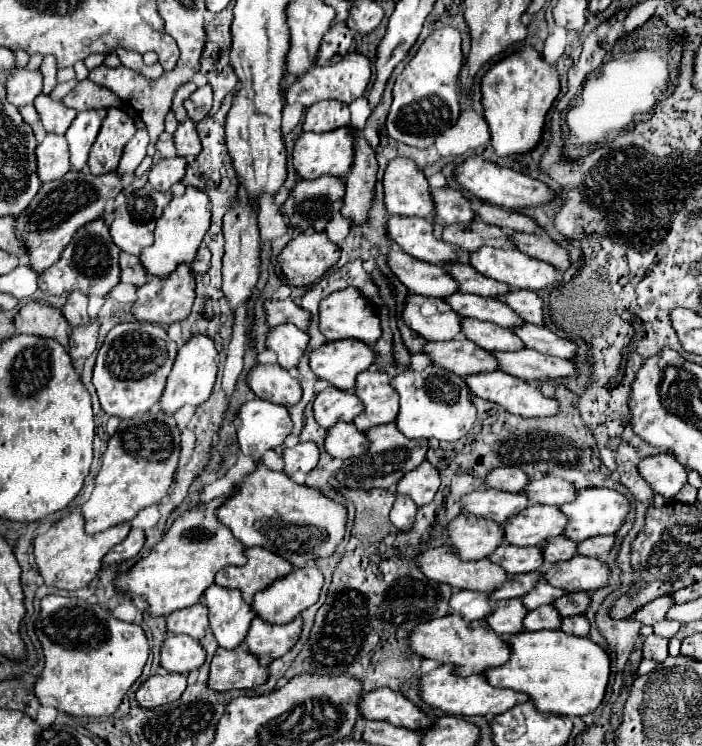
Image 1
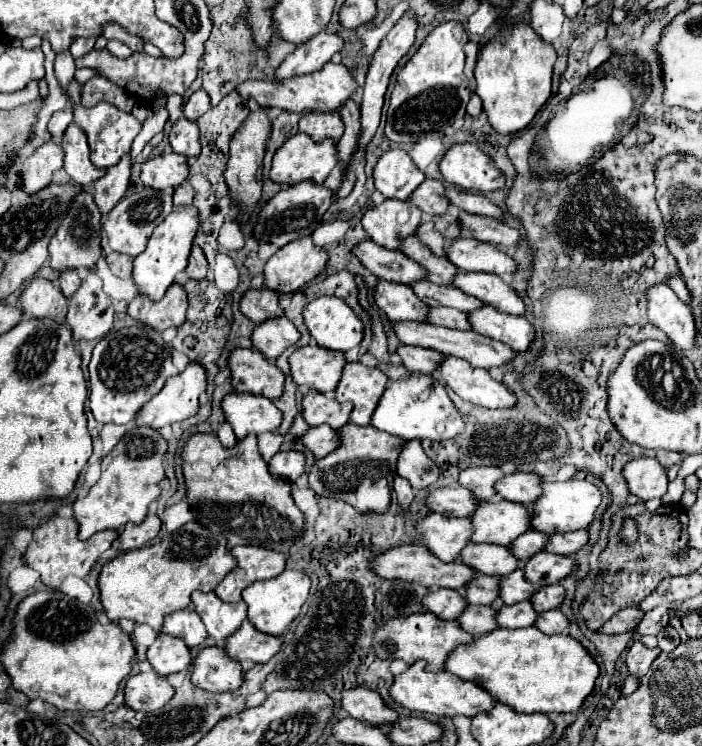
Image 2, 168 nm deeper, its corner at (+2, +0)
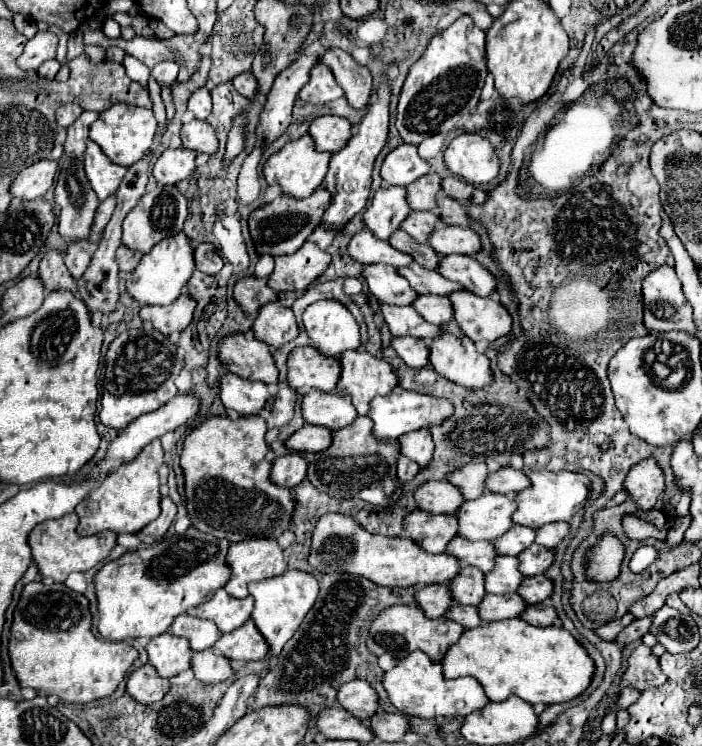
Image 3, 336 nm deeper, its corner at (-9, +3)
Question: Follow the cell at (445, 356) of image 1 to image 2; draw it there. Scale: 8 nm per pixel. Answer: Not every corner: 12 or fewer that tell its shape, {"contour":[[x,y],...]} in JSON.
{"contour":[[400,344],[398,354],[410,372],[434,374],[446,354]]}

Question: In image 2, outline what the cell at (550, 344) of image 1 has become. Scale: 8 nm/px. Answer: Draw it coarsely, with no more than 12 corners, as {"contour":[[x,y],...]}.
{"contour":[[492,306],[470,312],[474,332],[518,352],[534,342],[530,320]]}

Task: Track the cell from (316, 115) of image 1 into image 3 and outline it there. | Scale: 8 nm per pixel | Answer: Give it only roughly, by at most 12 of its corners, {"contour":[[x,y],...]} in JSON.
{"contour":[[323,115],[309,135],[317,151],[341,151],[351,139],[345,117]]}

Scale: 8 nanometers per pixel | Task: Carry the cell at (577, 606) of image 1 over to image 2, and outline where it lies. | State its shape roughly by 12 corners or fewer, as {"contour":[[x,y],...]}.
{"contour":[[562,584],[544,586],[532,596],[538,612],[558,608],[566,590]]}

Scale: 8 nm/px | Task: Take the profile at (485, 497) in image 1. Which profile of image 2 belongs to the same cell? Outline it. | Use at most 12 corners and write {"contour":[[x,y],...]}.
{"contour":[[434,490],[432,512],[470,518],[482,502],[470,490]]}

